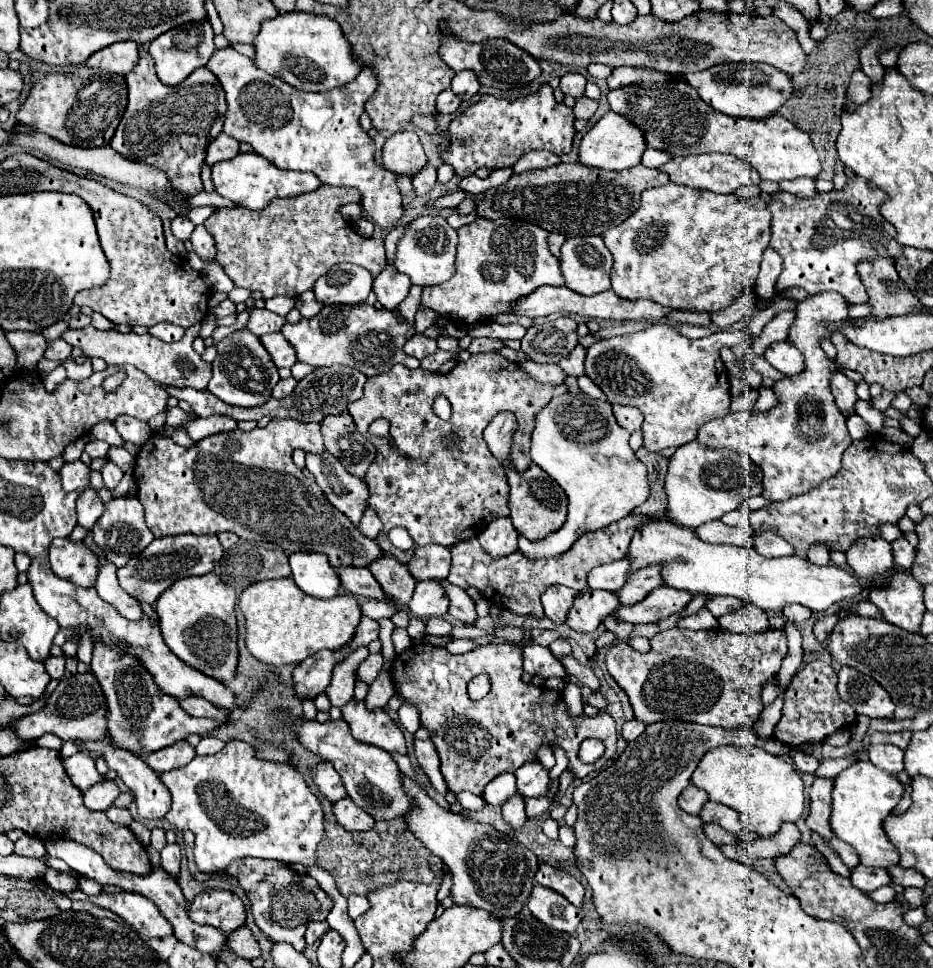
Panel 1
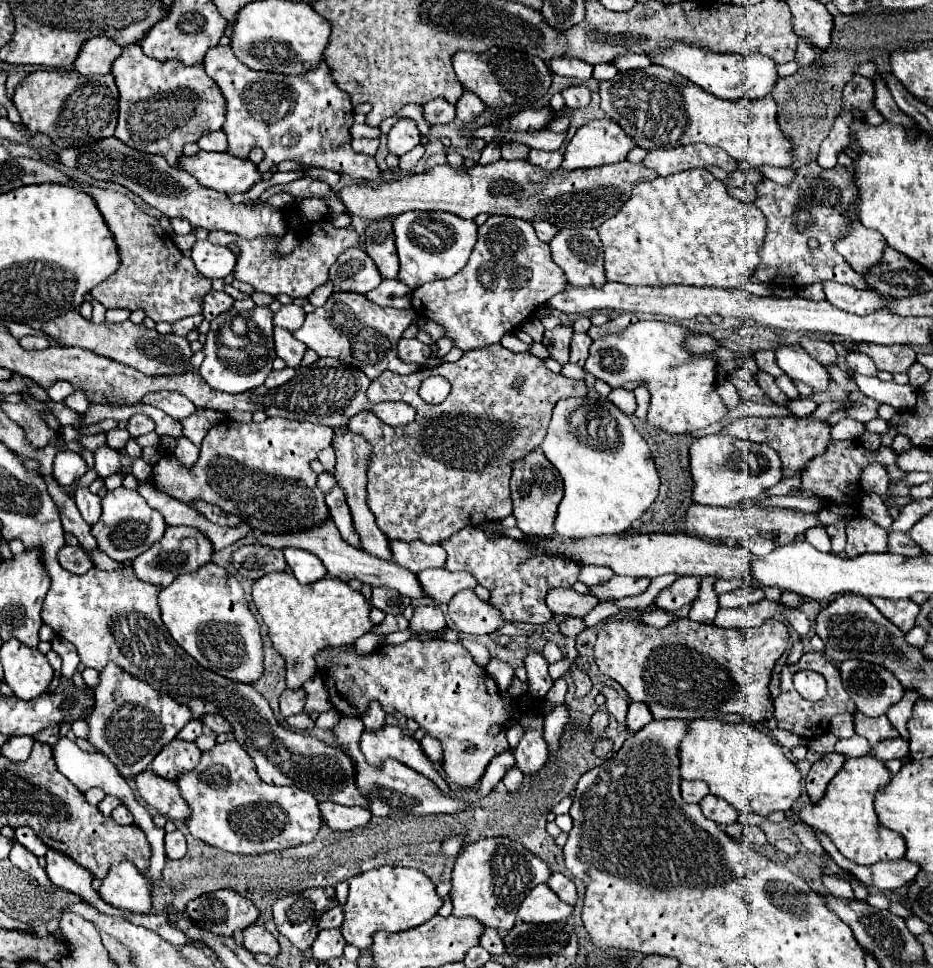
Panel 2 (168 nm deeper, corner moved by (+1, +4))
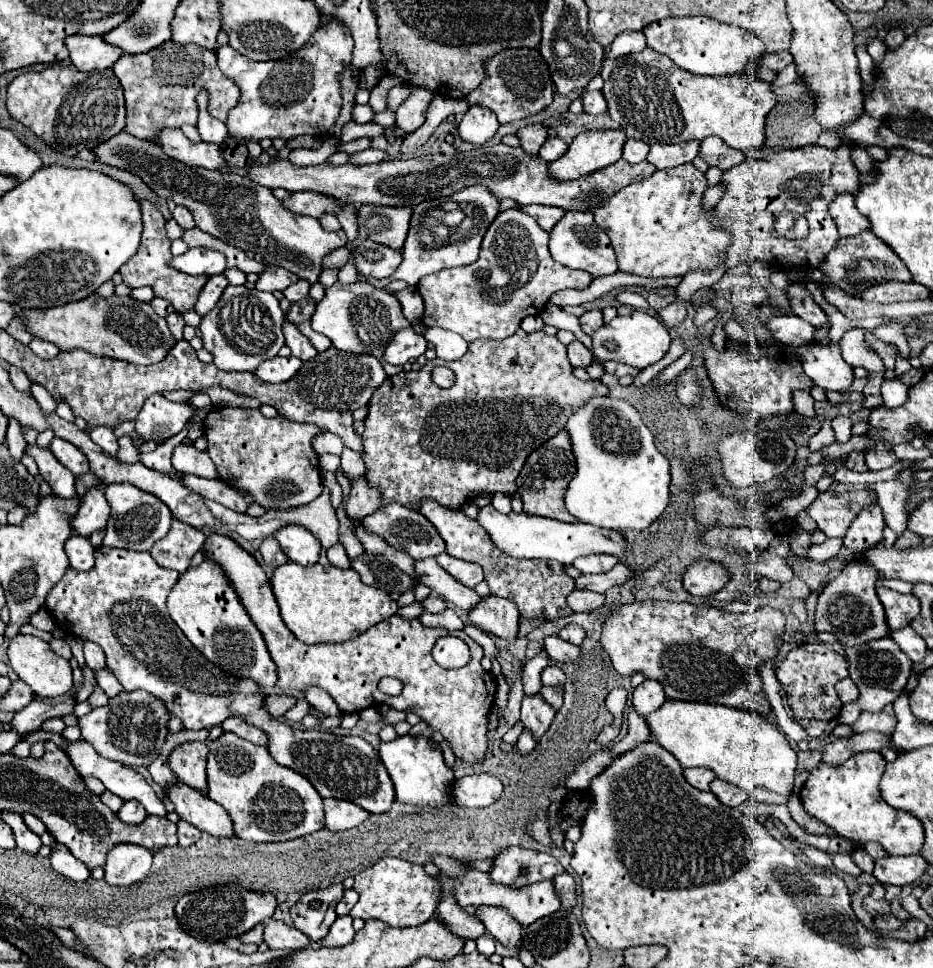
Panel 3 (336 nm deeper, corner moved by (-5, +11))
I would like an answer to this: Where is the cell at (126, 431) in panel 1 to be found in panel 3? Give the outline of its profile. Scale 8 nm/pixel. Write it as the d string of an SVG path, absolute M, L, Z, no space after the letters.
M153 394L137 416L135 438L155 440L161 444L179 434L191 422L191 418L195 418L195 414L197 408L189 402L171 402L161 394Z

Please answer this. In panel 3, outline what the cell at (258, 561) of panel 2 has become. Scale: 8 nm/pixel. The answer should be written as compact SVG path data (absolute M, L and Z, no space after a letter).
M269 536L269 538L265 538L263 540L263 544L261 544L261 556L263 556L263 560L267 562L267 564L271 564L271 566L281 566L281 564L285 564L289 558L281 552L281 548L279 548L279 544L277 544L277 540L273 538L273 536Z

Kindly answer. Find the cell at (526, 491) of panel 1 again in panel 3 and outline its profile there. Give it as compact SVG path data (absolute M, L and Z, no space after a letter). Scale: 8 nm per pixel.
M561 430L557 436L547 440L541 448L537 448L527 458L525 466L519 472L517 490L523 498L523 510L527 514L545 516L545 518L553 518L553 520L561 520L561 522L577 522L577 518L567 512L565 502L563 502L563 496L565 496L567 486L573 480L575 472L577 472L577 464L575 464L573 448L569 444L569 434L565 430Z

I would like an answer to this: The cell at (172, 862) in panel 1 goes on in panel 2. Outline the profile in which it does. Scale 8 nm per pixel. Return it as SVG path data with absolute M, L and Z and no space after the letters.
M181 831L165 833L165 851L167 859L181 859L185 855L185 835Z

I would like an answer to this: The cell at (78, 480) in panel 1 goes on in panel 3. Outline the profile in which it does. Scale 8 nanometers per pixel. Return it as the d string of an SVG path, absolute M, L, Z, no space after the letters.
M53 438L49 450L51 450L51 452L55 454L55 458L57 458L65 468L69 468L75 476L89 472L87 456L85 456L79 448L75 448L71 442L61 440L61 438Z

